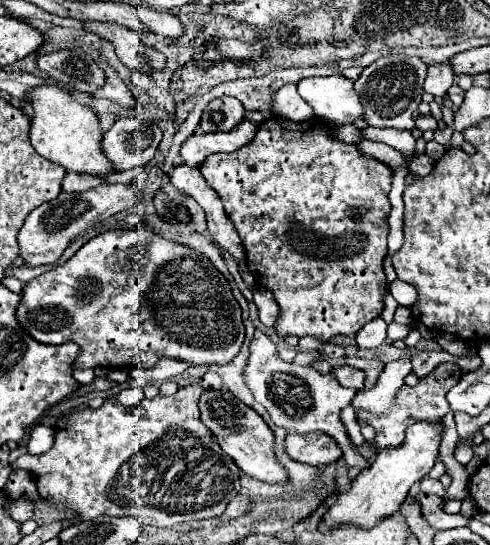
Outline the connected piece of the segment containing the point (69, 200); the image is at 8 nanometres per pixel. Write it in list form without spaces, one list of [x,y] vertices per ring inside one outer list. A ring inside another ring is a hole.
[[[105,182],[97,188],[93,188],[89,192],[81,192],[81,194],[61,192],[55,200],[45,202],[27,214],[23,226],[17,234],[19,258],[29,268],[43,266],[43,264],[55,264],[59,260],[59,256],[63,254],[63,250],[69,246],[69,242],[77,234],[81,234],[89,226],[95,226],[95,224],[107,220],[113,214],[119,214],[119,212],[135,206],[137,202],[139,202],[139,196],[137,196],[135,184],[109,184],[109,182]]]

